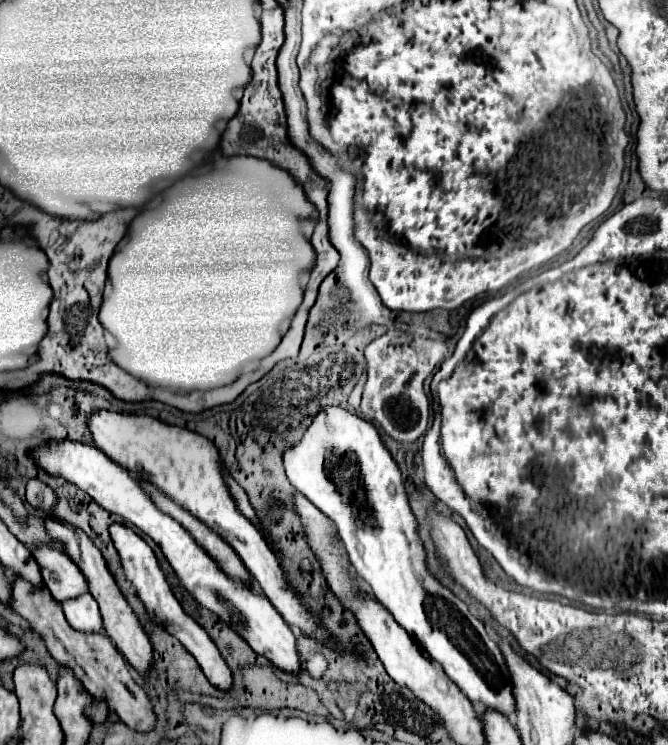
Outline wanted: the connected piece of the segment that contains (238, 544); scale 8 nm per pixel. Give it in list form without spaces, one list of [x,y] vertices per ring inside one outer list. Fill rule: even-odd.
[[[110,410],[92,414],[88,418],[88,426],[96,448],[100,448],[110,460],[126,468],[136,480],[140,480],[142,476],[142,480],[156,486],[156,490],[172,498],[192,516],[202,520],[210,530],[214,530],[224,542],[228,542],[244,562],[246,570],[258,582],[266,598],[272,602],[272,606],[288,622],[288,626],[300,628],[306,636],[312,636],[318,642],[324,642],[324,638],[328,638],[328,632],[320,628],[316,618],[308,614],[308,610],[304,610],[296,594],[292,594],[292,590],[286,586],[284,572],[280,570],[274,552],[268,548],[258,528],[244,514],[240,514],[236,500],[228,492],[228,484],[224,480],[220,452],[208,438],[186,428],[168,426],[152,416],[118,414]]]

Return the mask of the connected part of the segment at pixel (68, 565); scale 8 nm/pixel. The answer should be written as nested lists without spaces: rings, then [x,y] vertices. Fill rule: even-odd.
[[[42,548],[36,550],[32,556],[40,564],[44,584],[58,602],[78,598],[88,592],[88,580],[64,552]]]

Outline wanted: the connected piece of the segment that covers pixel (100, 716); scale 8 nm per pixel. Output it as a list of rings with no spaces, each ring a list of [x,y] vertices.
[[[94,702],[94,706],[88,708],[86,714],[88,714],[88,718],[90,718],[94,724],[98,724],[98,722],[104,722],[106,712],[108,712],[108,706],[106,706],[104,702]]]

